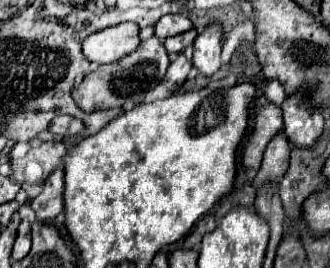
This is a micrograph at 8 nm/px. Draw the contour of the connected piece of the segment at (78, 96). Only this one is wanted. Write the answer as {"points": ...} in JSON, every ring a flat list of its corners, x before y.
{"points":[[152,36,144,40,130,56,114,62,114,64,104,64,84,76,84,80,74,86,72,98,84,112,94,112,94,110,108,110,108,108,122,108,126,102,130,104,140,104,144,96,156,88,156,84,164,78,166,68,170,64,168,52,164,50,164,44]]}

